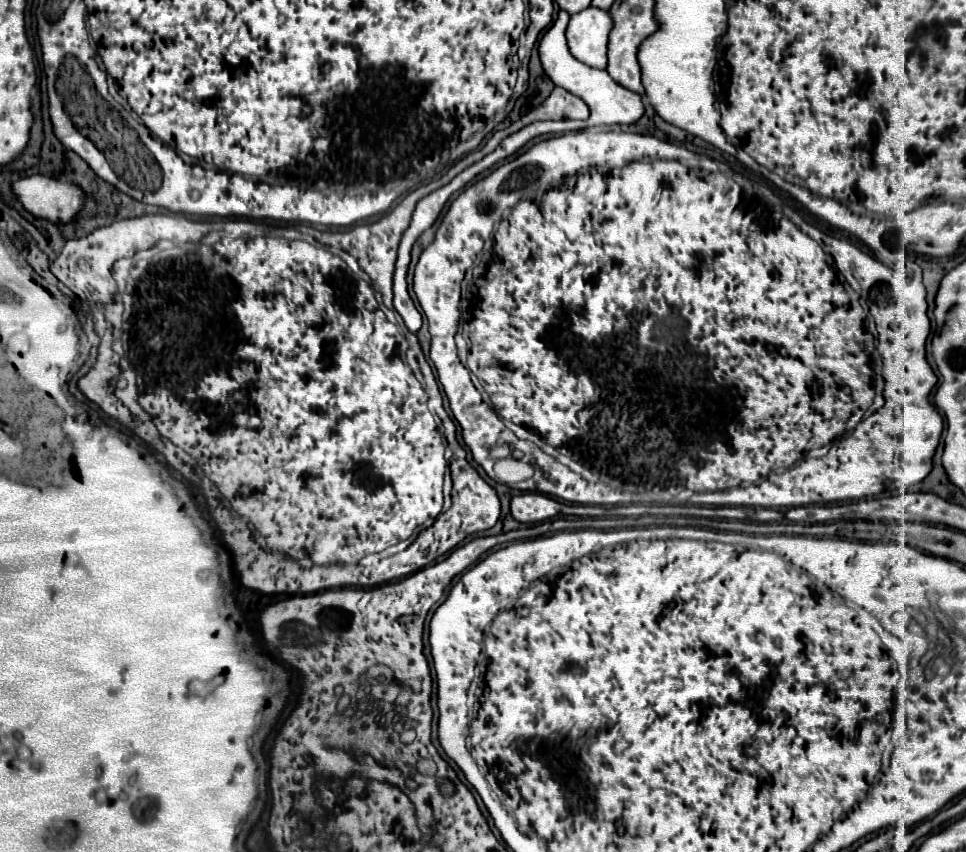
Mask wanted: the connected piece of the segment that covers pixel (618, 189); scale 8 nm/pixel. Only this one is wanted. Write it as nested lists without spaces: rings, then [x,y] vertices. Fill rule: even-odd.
[[[588,128],[588,129],[584,129],[584,130],[580,130],[580,131],[571,131],[571,132],[566,132],[566,133],[564,133],[564,134],[562,134],[562,135],[560,135],[560,136],[558,136],[558,137],[553,137],[553,138],[552,138],[552,140],[546,140],[546,142],[538,142],[538,144],[534,144],[534,146],[532,146],[532,148],[530,148],[530,150],[526,150],[526,152],[524,152],[524,154],[520,154],[520,156],[518,156],[518,158],[514,158],[514,160],[512,160],[512,162],[506,162],[506,164],[502,164],[502,166],[498,166],[498,168],[496,168],[496,170],[494,170],[494,172],[490,172],[490,174],[488,174],[488,176],[486,176],[486,178],[482,178],[482,180],[480,180],[480,182],[476,182],[476,184],[472,184],[472,186],[468,186],[468,188],[466,188],[466,190],[462,190],[462,192],[460,192],[460,196],[458,196],[458,198],[456,198],[456,200],[454,200],[454,202],[452,202],[452,204],[450,204],[450,210],[448,210],[448,212],[446,212],[446,216],[444,216],[444,218],[442,218],[442,224],[440,224],[440,228],[438,228],[438,232],[436,232],[436,238],[434,238],[434,242],[432,242],[432,244],[430,244],[430,246],[428,246],[428,248],[426,248],[426,250],[424,250],[424,252],[422,252],[422,256],[420,256],[420,260],[418,260],[418,264],[416,264],[416,270],[414,270],[414,292],[416,292],[416,298],[418,298],[418,302],[420,302],[420,306],[422,306],[422,310],[424,310],[424,314],[426,314],[426,318],[428,318],[428,324],[430,324],[430,336],[432,336],[432,348],[430,348],[430,360],[432,360],[432,362],[434,362],[434,366],[436,366],[436,372],[437,372],[437,373],[438,373],[438,380],[440,380],[440,384],[442,384],[442,386],[444,386],[444,392],[446,392],[446,396],[448,396],[448,402],[450,402],[450,410],[452,410],[452,414],[454,414],[454,418],[456,418],[456,420],[458,420],[458,424],[460,424],[460,428],[462,428],[462,440],[464,440],[464,444],[466,444],[466,446],[468,446],[468,448],[470,448],[470,452],[472,452],[472,458],[474,458],[474,460],[476,460],[476,462],[478,462],[478,464],[480,464],[480,466],[482,466],[482,468],[484,468],[484,470],[486,470],[486,474],[488,474],[488,476],[490,476],[490,478],[492,478],[492,476],[494,476],[494,470],[492,470],[492,462],[490,462],[490,460],[488,460],[488,458],[486,458],[486,448],[488,448],[488,446],[496,446],[496,442],[506,442],[506,444],[508,444],[508,446],[514,446],[514,448],[518,448],[518,444],[520,444],[520,448],[526,448],[526,450],[524,450],[524,460],[526,460],[526,462],[532,462],[532,464],[534,464],[534,466],[536,466],[536,474],[534,474],[534,476],[532,476],[532,478],[528,478],[528,480],[524,480],[524,482],[518,482],[518,484],[516,484],[516,486],[514,486],[514,488],[516,488],[516,490],[522,490],[522,492],[540,492],[540,494],[548,494],[548,496],[552,496],[552,498],[560,498],[560,500],[564,500],[564,502],[572,502],[572,504],[592,504],[592,506],[622,506],[622,504],[668,504],[668,502],[670,502],[670,504],[684,504],[684,502],[686,502],[686,504],[696,504],[696,506],[760,506],[760,508],[798,508],[798,506],[808,506],[808,504],[832,504],[832,502],[848,502],[848,500],[860,500],[860,498],[868,498],[868,496],[878,496],[878,495],[880,495],[880,494],[882,494],[882,493],[883,493],[883,492],[885,492],[885,491],[897,491],[897,492],[898,492],[898,491],[899,491],[899,492],[898,492],[898,493],[904,493],[904,492],[907,492],[907,491],[908,491],[908,489],[909,489],[909,488],[910,488],[910,487],[911,487],[911,486],[912,486],[912,484],[918,484],[918,482],[922,482],[922,480],[924,480],[924,478],[926,478],[926,476],[928,476],[928,474],[930,474],[930,470],[932,470],[932,456],[934,456],[934,452],[936,452],[936,448],[938,448],[938,442],[940,442],[940,434],[942,434],[942,416],[940,416],[940,414],[938,414],[938,410],[936,410],[936,408],[934,408],[934,406],[932,406],[932,402],[930,402],[930,392],[932,392],[932,388],[934,388],[934,384],[936,384],[936,380],[938,380],[938,378],[936,378],[936,374],[934,374],[934,372],[932,372],[932,368],[930,368],[930,366],[928,366],[928,362],[926,362],[926,338],[928,338],[928,334],[930,334],[930,320],[928,320],[928,316],[926,316],[926,310],[928,310],[928,306],[926,306],[926,288],[924,288],[924,284],[922,284],[922,276],[920,276],[920,292],[918,292],[918,288],[912,288],[912,284],[910,284],[910,282],[906,282],[906,278],[902,278],[902,280],[900,280],[900,278],[896,278],[896,280],[894,280],[894,270],[892,270],[892,268],[888,268],[888,266],[884,266],[884,264],[882,264],[882,262],[880,262],[880,286],[868,286],[868,310],[870,310],[870,314],[872,314],[872,316],[874,316],[874,322],[876,322],[876,330],[878,330],[878,352],[880,352],[880,356],[882,356],[882,360],[884,360],[884,382],[886,382],[886,386],[884,386],[884,398],[886,398],[886,404],[884,404],[884,406],[882,406],[882,408],[880,408],[880,410],[878,410],[878,412],[876,412],[876,414],[872,414],[872,416],[868,416],[868,418],[864,418],[864,412],[866,412],[866,410],[868,410],[868,408],[870,408],[870,406],[872,406],[872,400],[874,400],[874,390],[872,390],[872,382],[870,382],[870,376],[872,376],[872,354],[874,354],[874,336],[872,336],[872,332],[870,332],[870,324],[868,324],[868,316],[866,316],[866,312],[864,312],[864,308],[862,308],[862,306],[860,306],[860,296],[858,296],[858,294],[856,294],[856,292],[854,292],[854,290],[852,290],[852,288],[850,288],[850,286],[848,286],[848,282],[844,282],[844,278],[842,278],[842,274],[840,274],[840,272],[838,272],[838,270],[836,270],[836,266],[834,266],[834,262],[832,262],[832,258],[836,258],[836,246],[840,246],[840,240],[842,240],[842,242],[850,242],[850,244],[852,244],[852,242],[851,242],[851,241],[847,241],[847,240],[843,240],[843,239],[837,239],[837,238],[836,238],[836,237],[834,237],[834,236],[828,236],[828,234],[827,234],[827,233],[825,233],[825,232],[823,232],[823,231],[822,231],[822,230],[820,230],[820,231],[821,231],[821,232],[822,232],[822,246],[824,246],[824,250],[828,250],[828,254],[826,254],[826,252],[824,252],[824,250],[822,250],[822,248],[820,248],[820,244],[818,244],[818,242],[814,242],[814,240],[812,240],[812,238],[810,238],[810,236],[808,236],[808,234],[804,234],[804,232],[802,232],[802,230],[800,230],[800,228],[798,228],[798,224],[802,224],[802,220],[804,220],[804,222],[806,222],[806,224],[812,224],[812,223],[809,223],[809,222],[807,222],[807,221],[806,221],[806,220],[805,220],[805,219],[804,219],[804,218],[803,218],[803,217],[802,217],[802,215],[801,215],[801,213],[800,213],[800,212],[799,212],[799,211],[797,211],[797,210],[796,210],[796,209],[794,209],[794,208],[792,208],[792,207],[789,207],[789,206],[785,206],[785,207],[784,207],[784,215],[782,215],[782,214],[774,214],[774,210],[772,210],[772,208],[770,208],[770,206],[768,206],[768,204],[766,204],[766,202],[764,202],[764,198],[760,198],[760,196],[756,196],[756,192],[754,192],[754,190],[752,190],[752,188],[744,188],[744,186],[740,186],[740,184],[738,184],[738,182],[734,182],[734,180],[732,180],[732,178],[726,178],[726,176],[724,176],[724,174],[723,174],[723,173],[722,173],[722,174],[721,174],[721,172],[720,172],[720,165],[719,165],[719,163],[718,163],[718,162],[717,162],[717,161],[716,161],[716,160],[714,160],[714,159],[712,159],[712,158],[710,158],[710,157],[708,157],[708,156],[706,156],[706,155],[701,155],[701,154],[697,154],[697,153],[695,153],[695,152],[692,152],[692,151],[690,151],[690,150],[688,150],[688,149],[687,149],[687,148],[686,148],[686,147],[684,147],[684,146],[683,146],[683,145],[679,145],[679,144],[675,144],[675,143],[671,143],[671,142],[669,142],[669,141],[668,141],[668,140],[660,140],[660,139],[658,139],[658,138],[656,138],[656,137],[655,137],[655,136],[651,136],[651,135],[640,135],[640,134],[636,134],[636,133],[631,133],[631,132],[624,132],[624,131],[613,131],[613,130],[606,130],[606,131],[604,131],[604,132],[602,132],[602,131],[601,131],[601,132],[592,132],[592,131],[591,131],[591,128]],[[488,232],[492,232],[492,238],[490,238],[490,242],[492,242],[492,246],[490,246],[490,250],[488,250],[488,252],[486,252],[486,256],[484,256],[484,260],[482,260],[482,262],[480,262],[480,264],[478,264],[478,266],[476,266],[476,268],[474,268],[474,274],[472,274],[472,282],[474,282],[474,288],[476,288],[476,308],[472,308],[472,318],[470,318],[470,320],[468,320],[468,322],[466,322],[466,324],[464,324],[464,336],[466,336],[466,338],[468,338],[468,346],[470,346],[470,356],[468,356],[468,368],[470,368],[470,370],[472,370],[472,372],[474,372],[474,374],[476,374],[476,378],[478,378],[478,380],[480,380],[480,384],[482,384],[482,388],[484,388],[484,390],[486,390],[486,394],[488,394],[488,396],[490,396],[490,400],[492,400],[492,406],[494,406],[494,410],[496,410],[496,412],[498,412],[498,414],[500,414],[500,416],[502,416],[502,418],[504,418],[504,420],[506,420],[506,426],[508,426],[508,428],[512,428],[512,430],[514,430],[514,432],[516,432],[516,436],[520,436],[520,438],[522,438],[522,436],[524,436],[524,440],[530,440],[530,442],[534,442],[534,444],[536,444],[536,446],[538,446],[538,448],[540,448],[540,450],[542,450],[542,452],[546,452],[546,454],[542,454],[542,452],[540,452],[540,450],[536,450],[536,448],[532,448],[532,444],[526,444],[526,442],[520,442],[520,440],[518,440],[518,438],[516,438],[516,436],[514,436],[514,434],[512,434],[512,432],[510,432],[510,430],[508,430],[508,428],[506,428],[506,426],[504,426],[504,422],[502,422],[502,418],[500,418],[500,416],[498,416],[498,414],[496,414],[496,412],[494,412],[494,410],[492,410],[492,408],[490,408],[490,406],[488,406],[488,404],[486,404],[486,402],[484,402],[484,398],[482,398],[482,394],[480,394],[480,392],[478,392],[478,390],[476,390],[476,386],[474,386],[474,384],[472,384],[472,380],[470,380],[470,372],[468,372],[468,370],[466,370],[466,368],[464,368],[464,366],[462,366],[462,364],[460,364],[460,360],[458,360],[458,354],[456,354],[456,342],[454,342],[454,336],[456,336],[456,330],[458,330],[458,322],[460,322],[460,312],[458,312],[458,302],[460,302],[460,280],[462,280],[462,278],[464,278],[464,272],[466,272],[466,270],[468,270],[468,268],[470,268],[470,266],[472,266],[472,262],[474,262],[474,258],[476,258],[476,254],[478,254],[478,252],[480,252],[480,250],[482,250],[482,246],[484,246],[484,242],[486,242],[486,236],[488,236]],[[548,303],[556,303],[556,310],[552,310],[552,320],[546,320],[546,314],[548,314]],[[548,322],[552,322],[552,326],[550,326],[550,328],[554,328],[554,336],[556,336],[556,338],[554,338],[554,336],[550,336],[550,332],[548,332]],[[532,328],[538,328],[538,330],[534,330],[534,332],[548,332],[548,338],[544,338],[544,346],[548,346],[548,350],[544,350],[544,362],[540,362],[540,366],[532,366],[532,346],[535,346],[535,339],[534,339],[534,338],[535,338],[535,336],[532,336]],[[584,352],[596,352],[596,356],[592,356],[592,358],[588,358],[588,362],[586,362],[586,364],[584,364],[584,358],[576,358],[576,354],[584,354]],[[592,384],[610,384],[610,400],[606,400],[606,402],[604,402],[604,394],[596,394],[596,386],[592,386]]]

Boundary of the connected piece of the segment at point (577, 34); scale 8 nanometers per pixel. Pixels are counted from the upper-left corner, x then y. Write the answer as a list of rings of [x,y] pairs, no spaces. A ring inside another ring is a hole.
[[[588,6],[570,18],[566,38],[570,52],[592,68],[608,66],[608,38],[612,32],[612,16],[608,10]]]

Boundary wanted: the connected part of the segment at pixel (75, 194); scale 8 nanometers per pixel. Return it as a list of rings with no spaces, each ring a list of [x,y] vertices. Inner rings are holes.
[[[40,174],[14,182],[12,190],[28,212],[50,222],[70,222],[78,214],[82,202],[78,186]]]

